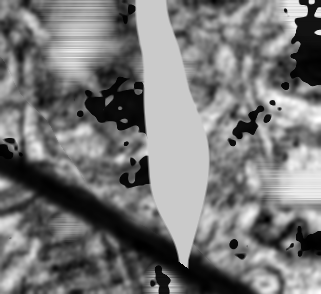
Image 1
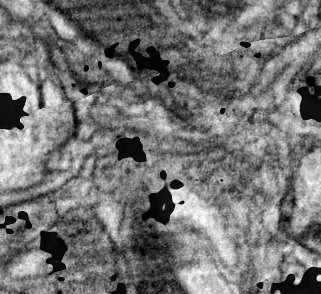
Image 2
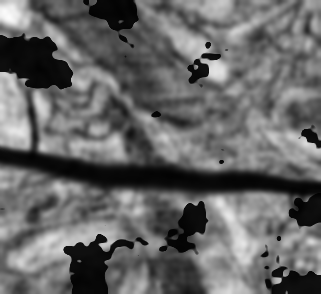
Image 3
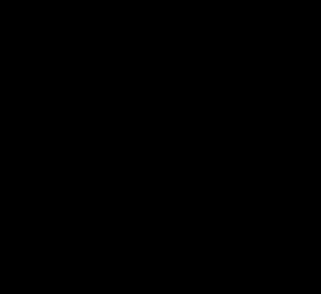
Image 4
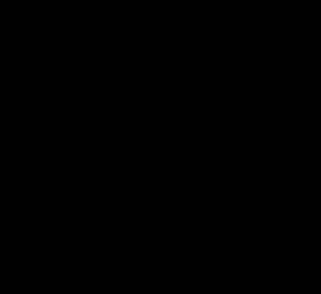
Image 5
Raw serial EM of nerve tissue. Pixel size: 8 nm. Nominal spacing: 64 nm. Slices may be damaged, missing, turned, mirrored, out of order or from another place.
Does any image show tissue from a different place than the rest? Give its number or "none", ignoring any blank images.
none

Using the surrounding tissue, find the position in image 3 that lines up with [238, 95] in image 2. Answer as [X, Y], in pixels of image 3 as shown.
[194, 121]

